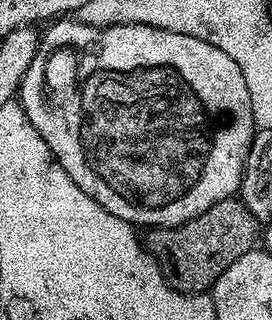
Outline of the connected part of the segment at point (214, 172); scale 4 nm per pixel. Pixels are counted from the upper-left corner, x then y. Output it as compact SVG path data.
M60 17L49 27L52 28L40 35L40 47L36 50L34 61L30 61L26 69L26 77L22 77L18 102L30 125L34 125L42 141L46 141L56 162L62 165L62 169L66 169L66 173L72 178L74 185L82 189L82 193L98 201L98 205L114 213L114 217L122 217L122 221L139 225L141 228L144 226L144 229L155 229L182 225L206 213L210 205L223 199L231 199L239 192L240 182L244 176L244 162L254 134L252 106L246 81L242 77L242 69L238 69L238 65L234 65L234 60L226 57L222 49L214 49L214 45L198 41L198 37L190 37L186 33L174 33L141 23L115 23L112 27L91 27L89 23L81 23L72 17Z

